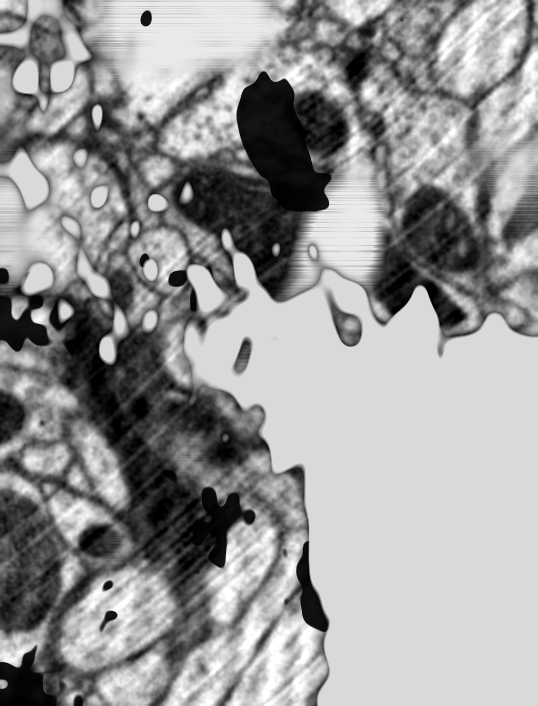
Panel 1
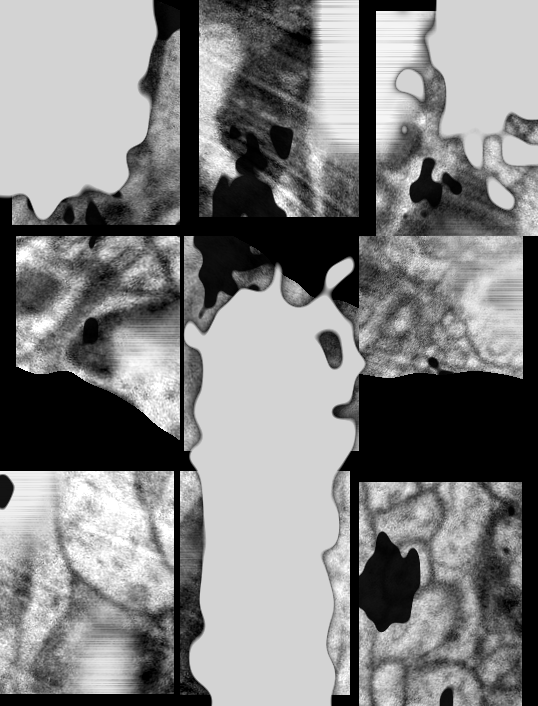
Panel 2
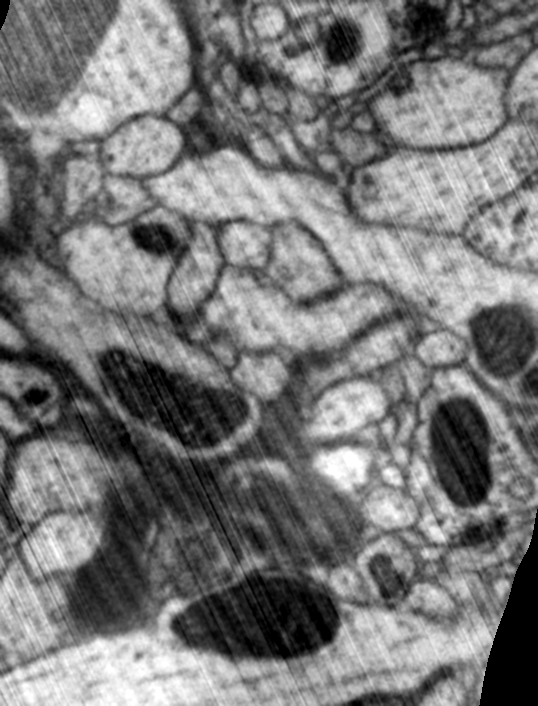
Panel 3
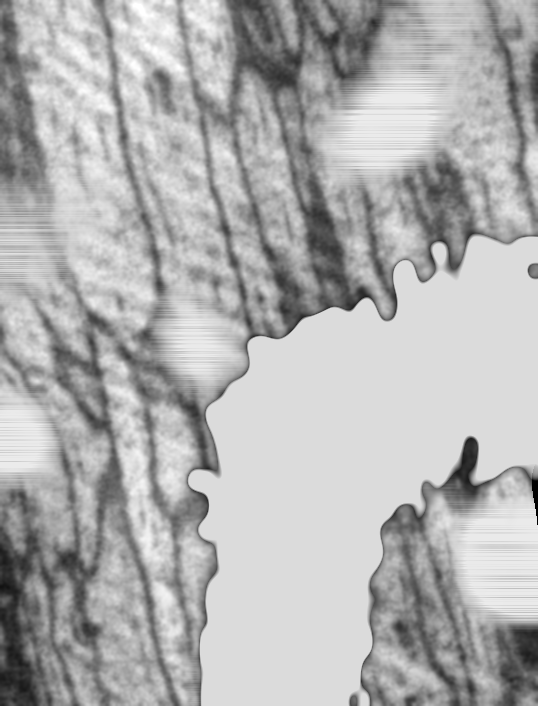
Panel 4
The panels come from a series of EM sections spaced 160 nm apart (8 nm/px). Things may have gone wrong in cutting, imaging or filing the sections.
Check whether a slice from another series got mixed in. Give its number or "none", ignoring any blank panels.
4

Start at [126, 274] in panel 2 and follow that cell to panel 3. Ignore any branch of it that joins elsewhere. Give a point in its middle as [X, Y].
[442, 348]

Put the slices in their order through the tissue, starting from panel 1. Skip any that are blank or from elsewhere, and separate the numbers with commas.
1, 3, 2

